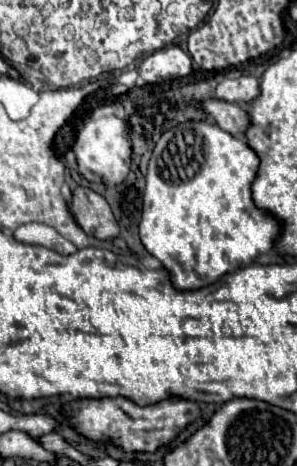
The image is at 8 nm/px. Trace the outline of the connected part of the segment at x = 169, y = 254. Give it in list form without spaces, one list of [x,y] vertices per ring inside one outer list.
[[[188,120],[166,130],[154,146],[144,190],[144,208],[140,222],[140,240],[172,274],[180,290],[196,290],[214,284],[220,276],[250,264],[260,254],[272,250],[280,236],[280,222],[270,212],[256,208],[252,200],[252,182],[260,166],[258,154],[242,140],[224,132],[218,124],[206,120]]]

